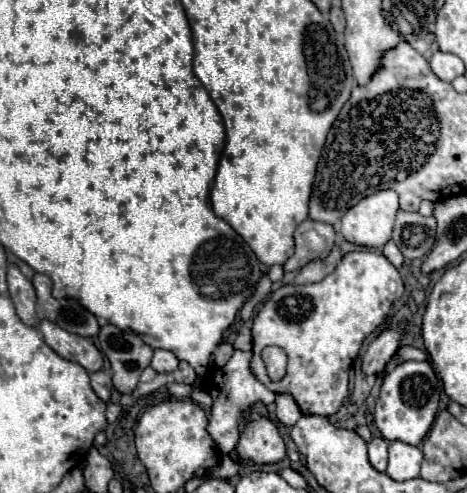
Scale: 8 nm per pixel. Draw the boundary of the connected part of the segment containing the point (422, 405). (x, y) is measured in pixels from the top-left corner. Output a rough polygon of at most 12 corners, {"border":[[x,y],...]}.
{"border":[[428,362],[384,380],[374,422],[386,440],[416,446],[440,390]]}

